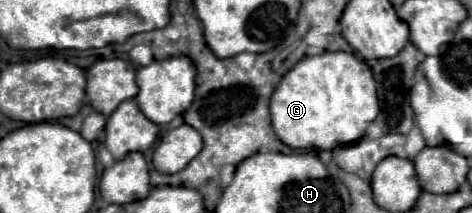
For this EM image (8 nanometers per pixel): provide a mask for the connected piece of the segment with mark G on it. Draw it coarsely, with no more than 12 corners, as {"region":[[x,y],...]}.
{"region":[[350,52],[302,58],[270,98],[294,150],[364,138],[376,82]]}

